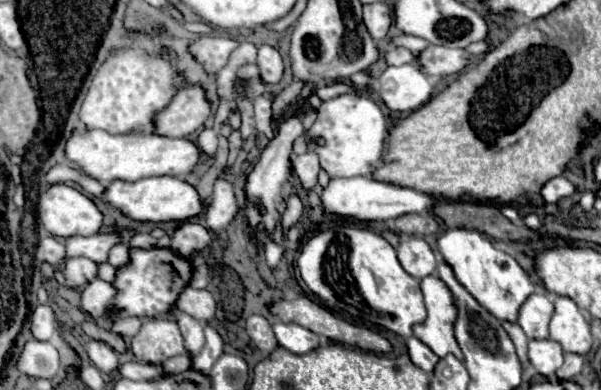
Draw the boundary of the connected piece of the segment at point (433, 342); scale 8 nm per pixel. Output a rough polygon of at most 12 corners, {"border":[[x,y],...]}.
{"border":[[435,275],[421,281],[425,323],[413,327],[437,357],[463,353],[453,337],[453,295]]}

